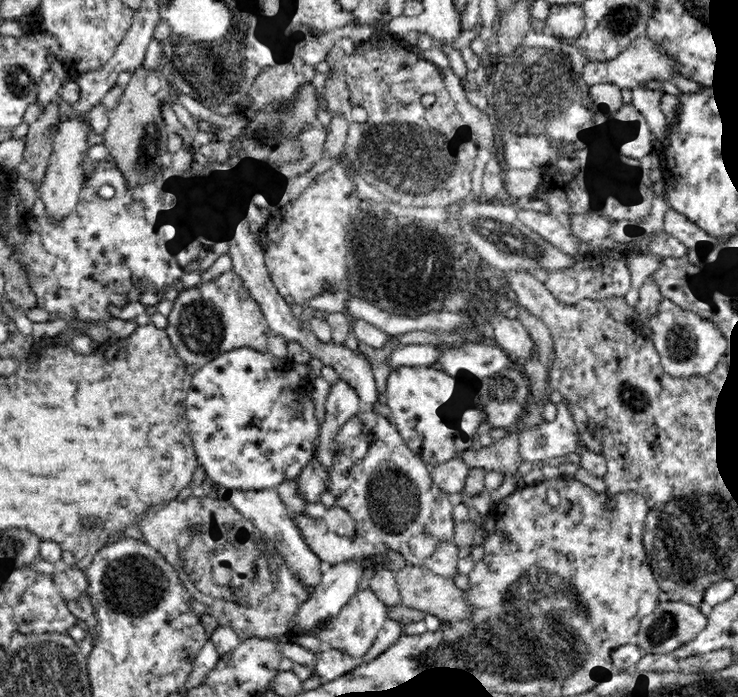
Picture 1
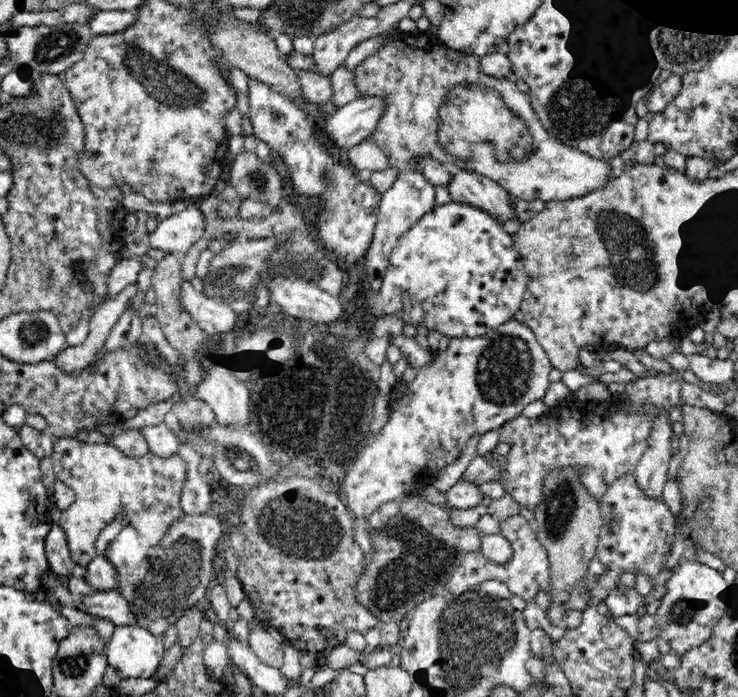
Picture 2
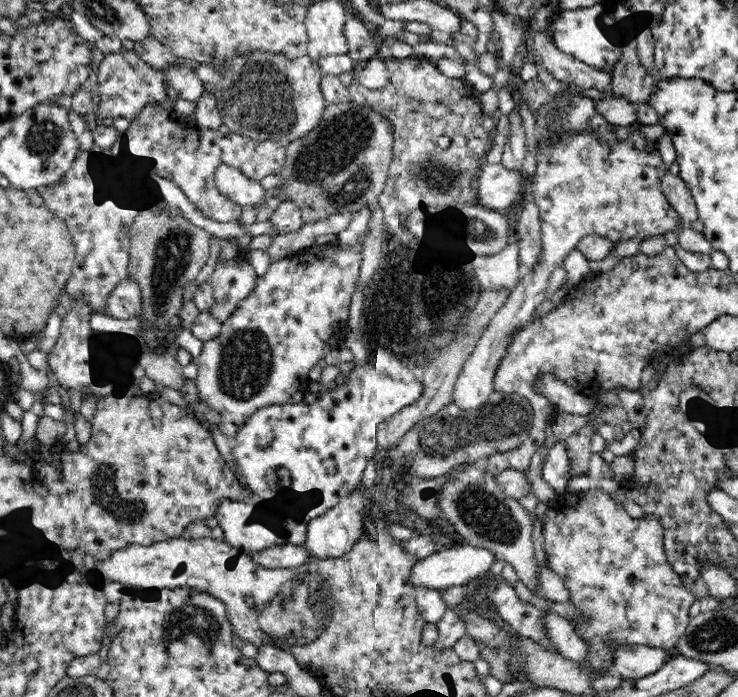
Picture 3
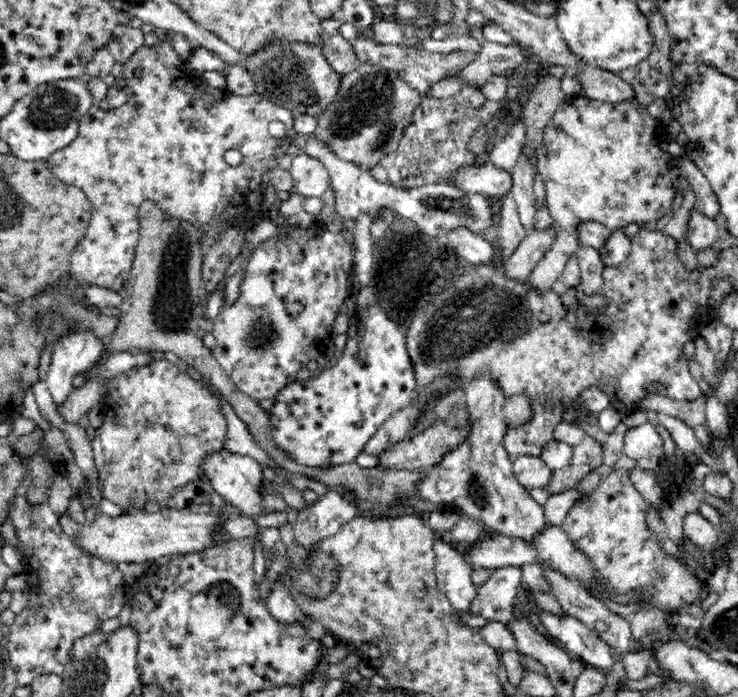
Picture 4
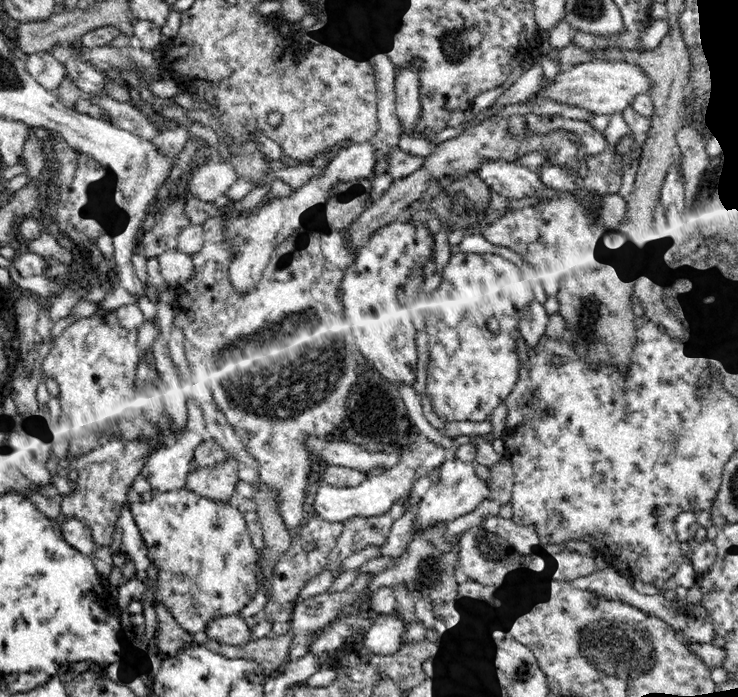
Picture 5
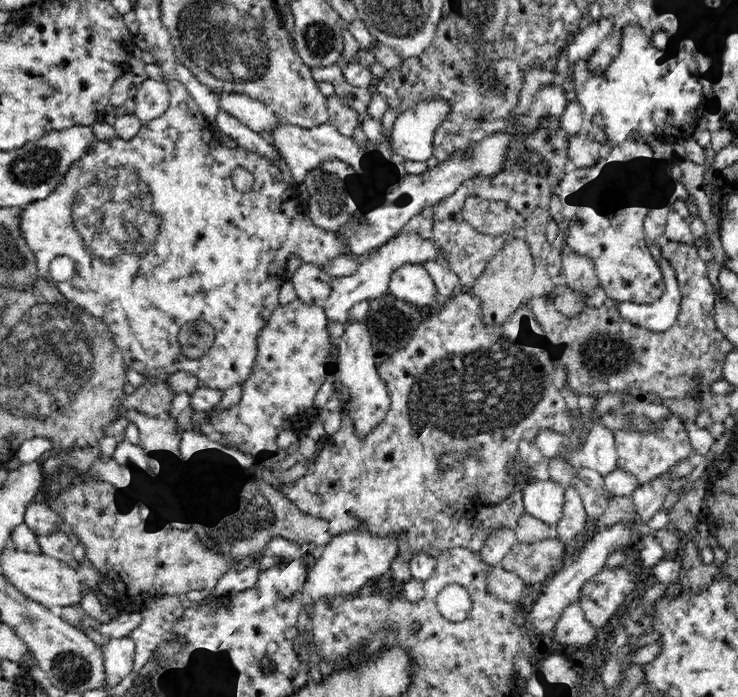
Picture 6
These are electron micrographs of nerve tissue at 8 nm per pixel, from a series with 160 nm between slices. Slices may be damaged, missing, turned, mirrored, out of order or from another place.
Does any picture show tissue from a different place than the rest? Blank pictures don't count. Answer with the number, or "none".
none

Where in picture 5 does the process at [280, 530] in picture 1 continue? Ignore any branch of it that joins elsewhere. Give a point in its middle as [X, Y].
[511, 181]

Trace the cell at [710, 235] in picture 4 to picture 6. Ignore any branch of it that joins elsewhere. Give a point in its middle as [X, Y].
[602, 353]

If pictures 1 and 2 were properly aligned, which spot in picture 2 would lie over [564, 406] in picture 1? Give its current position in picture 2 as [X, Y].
[149, 270]

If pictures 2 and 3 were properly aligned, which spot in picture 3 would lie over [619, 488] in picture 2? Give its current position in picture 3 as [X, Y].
[117, 254]

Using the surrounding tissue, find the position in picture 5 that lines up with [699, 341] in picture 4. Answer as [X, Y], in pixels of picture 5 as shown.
[51, 402]

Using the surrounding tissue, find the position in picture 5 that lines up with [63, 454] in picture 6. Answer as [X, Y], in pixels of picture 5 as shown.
[651, 209]

